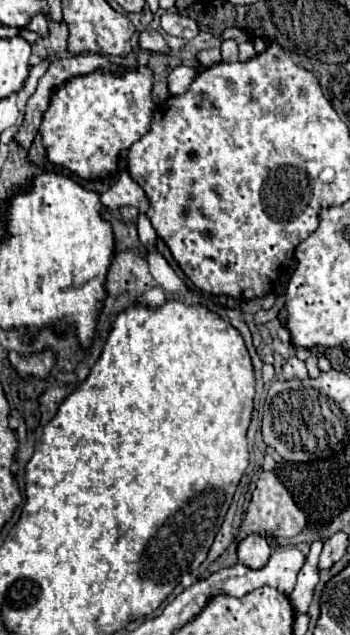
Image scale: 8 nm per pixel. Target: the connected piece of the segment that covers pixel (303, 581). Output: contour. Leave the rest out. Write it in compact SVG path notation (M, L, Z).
M316 539L310 547L308 553L308 563L302 567L300 575L298 575L298 583L294 587L294 591L290 593L292 605L296 607L296 613L306 613L310 607L310 601L314 597L314 589L318 585L318 573L316 573L316 563L318 563L318 553L324 547L324 539Z

